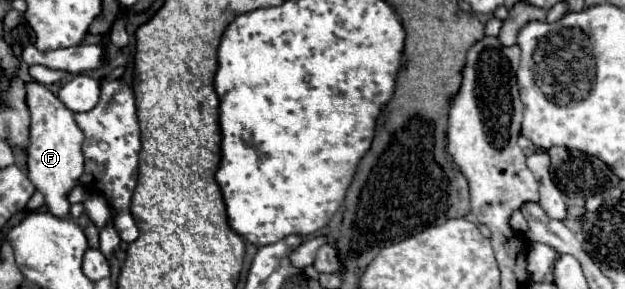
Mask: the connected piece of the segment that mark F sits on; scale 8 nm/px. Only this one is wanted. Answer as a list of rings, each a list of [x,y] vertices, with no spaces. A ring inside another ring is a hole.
[[[35,80],[27,82],[27,108],[31,112],[31,144],[27,150],[29,178],[39,192],[45,196],[45,204],[51,214],[59,218],[69,216],[67,192],[77,184],[83,174],[83,132],[73,120],[73,112],[45,86]]]

